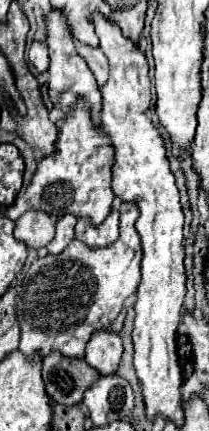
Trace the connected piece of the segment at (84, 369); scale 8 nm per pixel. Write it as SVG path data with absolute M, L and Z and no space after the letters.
M50 352L42 358L42 380L46 394L56 404L80 404L84 392L98 376L100 374L90 364L86 364L86 360L72 360L60 352Z

